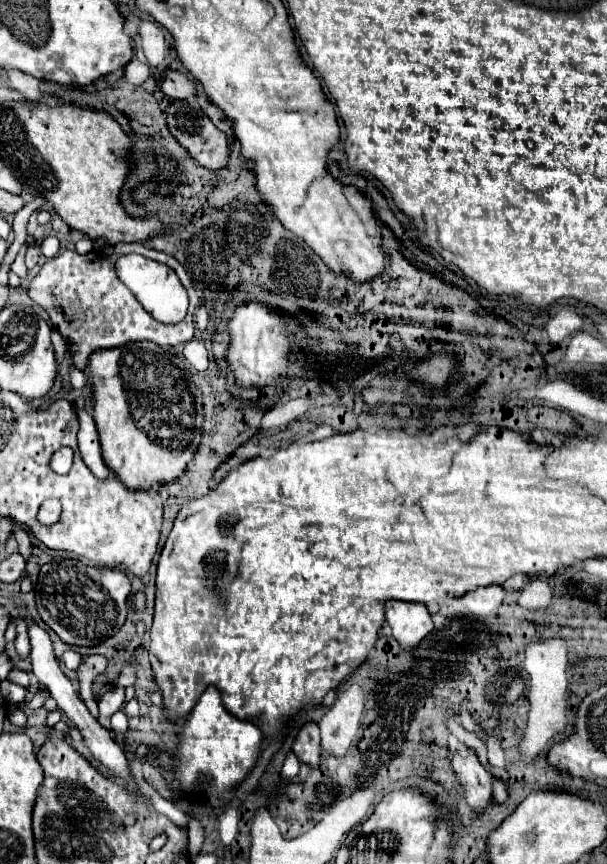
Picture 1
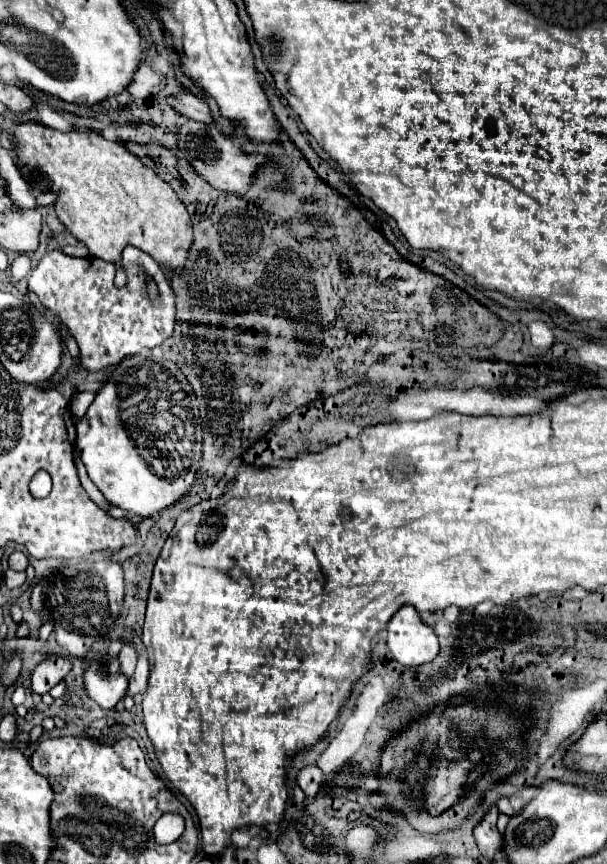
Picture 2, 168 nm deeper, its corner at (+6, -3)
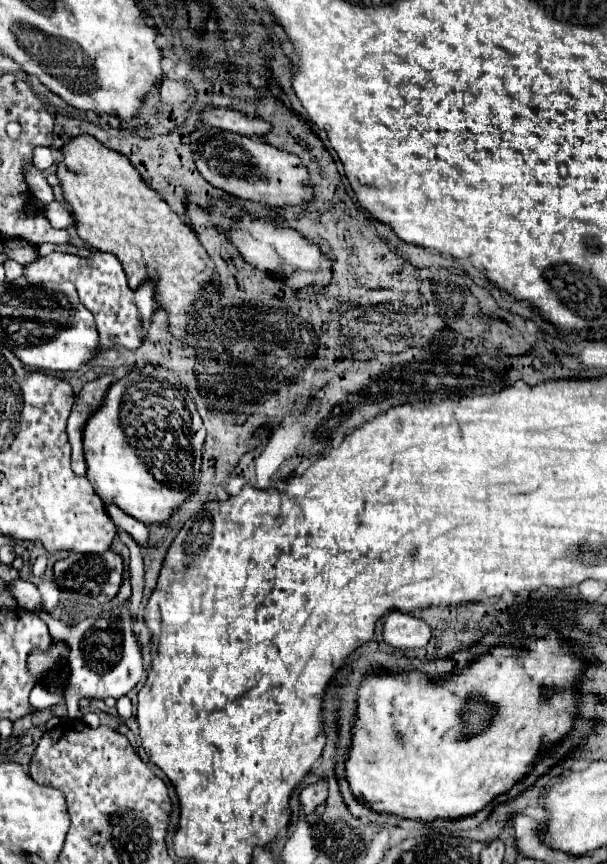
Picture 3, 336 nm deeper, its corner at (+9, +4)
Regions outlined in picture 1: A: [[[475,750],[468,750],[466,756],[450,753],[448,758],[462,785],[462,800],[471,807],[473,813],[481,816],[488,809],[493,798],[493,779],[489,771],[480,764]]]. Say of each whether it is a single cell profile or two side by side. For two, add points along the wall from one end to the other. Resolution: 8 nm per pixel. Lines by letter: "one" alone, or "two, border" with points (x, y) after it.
A: one

